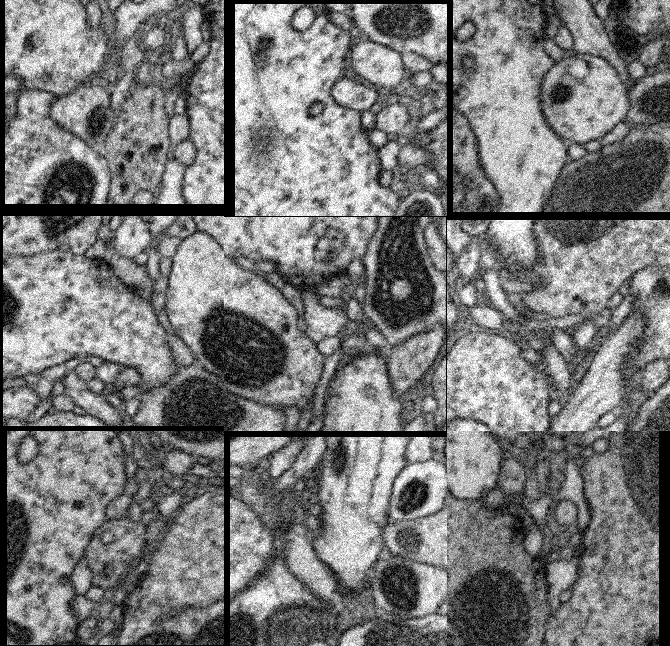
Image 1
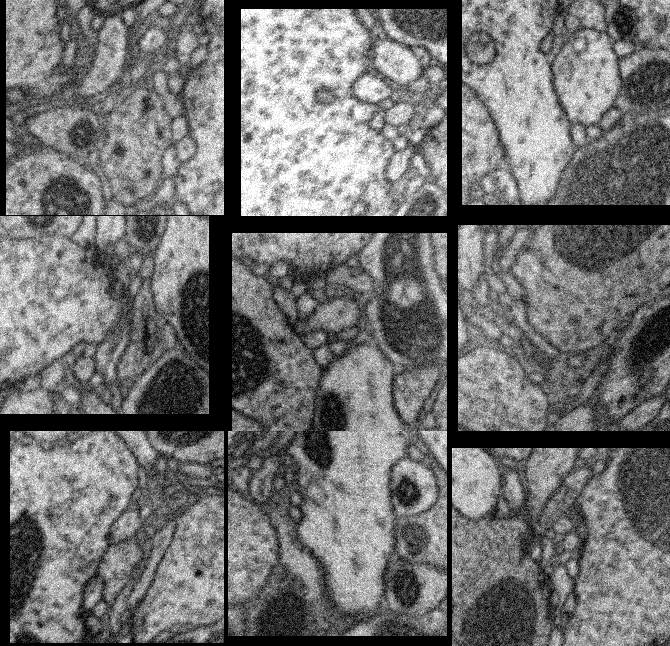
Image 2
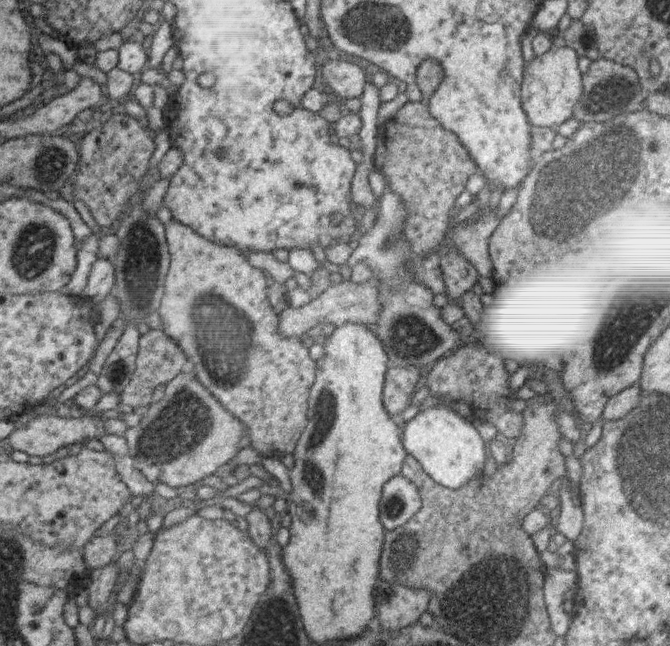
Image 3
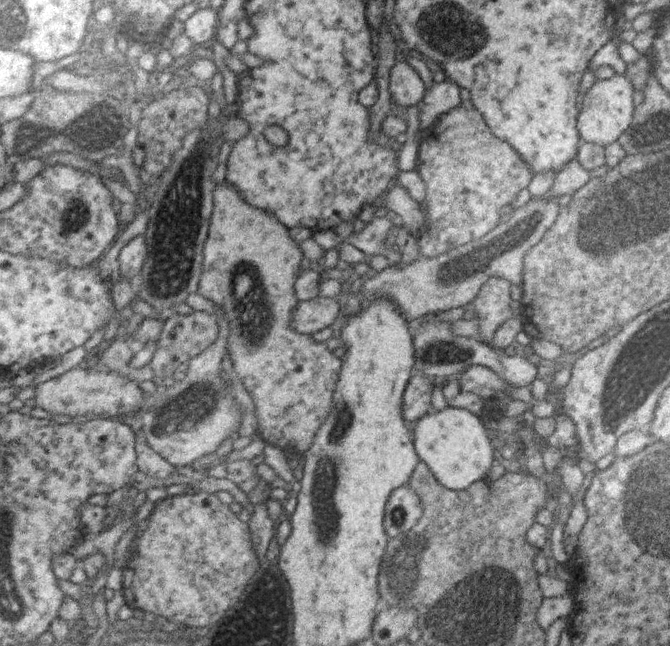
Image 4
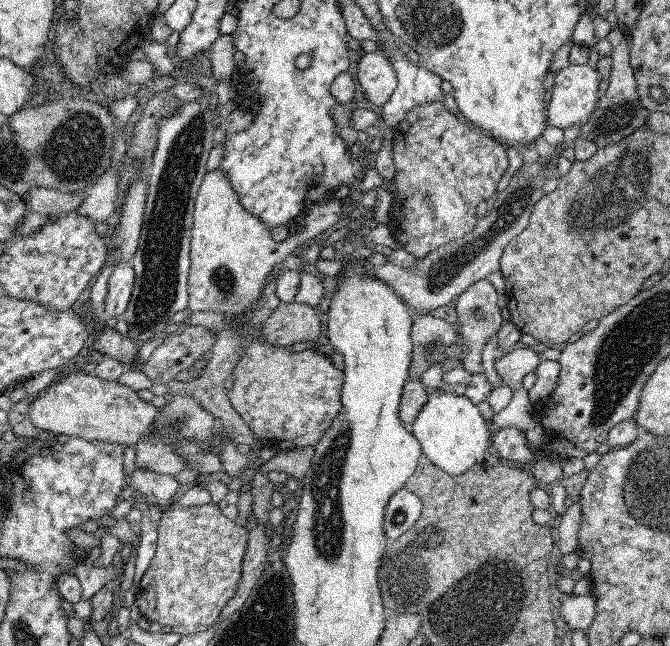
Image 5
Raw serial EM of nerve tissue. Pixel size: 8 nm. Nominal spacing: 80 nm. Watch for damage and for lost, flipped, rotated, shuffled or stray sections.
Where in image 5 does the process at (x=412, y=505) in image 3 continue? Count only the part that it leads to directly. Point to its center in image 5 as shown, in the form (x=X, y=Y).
(x=404, y=509)

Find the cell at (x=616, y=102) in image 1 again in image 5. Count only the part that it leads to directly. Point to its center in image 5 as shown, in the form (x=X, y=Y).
(x=574, y=94)

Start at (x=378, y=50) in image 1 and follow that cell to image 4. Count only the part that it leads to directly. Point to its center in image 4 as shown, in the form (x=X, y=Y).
(x=405, y=86)

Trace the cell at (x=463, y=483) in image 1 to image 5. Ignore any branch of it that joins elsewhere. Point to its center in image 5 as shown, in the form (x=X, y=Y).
(x=453, y=435)

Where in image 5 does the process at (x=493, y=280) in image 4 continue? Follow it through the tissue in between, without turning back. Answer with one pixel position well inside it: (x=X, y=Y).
(x=478, y=316)

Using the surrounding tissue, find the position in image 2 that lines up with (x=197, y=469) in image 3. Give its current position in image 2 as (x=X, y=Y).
(x=208, y=454)

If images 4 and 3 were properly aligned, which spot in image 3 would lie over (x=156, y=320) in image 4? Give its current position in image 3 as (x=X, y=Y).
(x=129, y=351)

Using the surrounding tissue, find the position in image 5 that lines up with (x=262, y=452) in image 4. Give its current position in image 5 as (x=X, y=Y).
(x=261, y=454)

